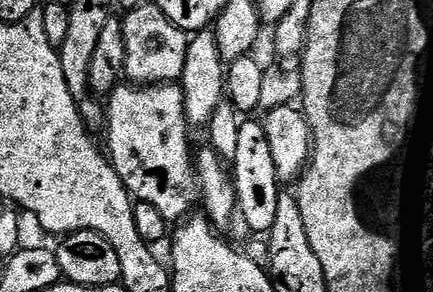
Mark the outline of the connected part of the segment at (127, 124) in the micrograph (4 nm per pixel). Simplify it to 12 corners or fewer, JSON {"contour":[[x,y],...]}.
{"contour":[[179,84],[106,98],[106,153],[136,202],[170,224],[237,217],[233,175],[192,167]]}

